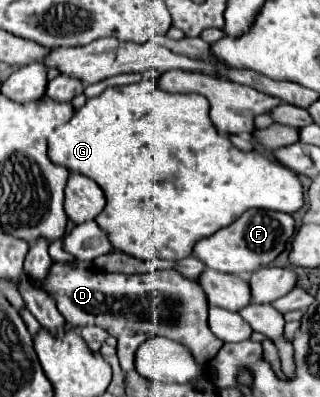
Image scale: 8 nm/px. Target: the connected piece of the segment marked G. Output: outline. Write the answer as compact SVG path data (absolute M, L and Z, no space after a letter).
M142 80L90 98L70 122L50 134L50 160L70 172L90 176L104 190L106 206L94 222L106 232L112 248L146 262L182 260L192 254L198 240L230 226L250 208L294 214L304 206L304 190L296 172L258 152L238 150L212 128L208 112L210 104L200 94L168 94L154 82Z

